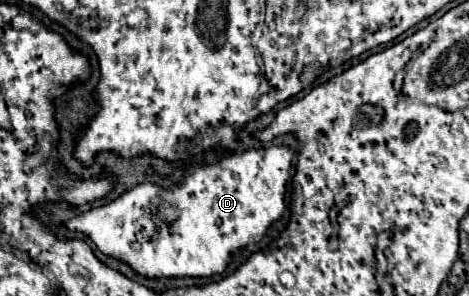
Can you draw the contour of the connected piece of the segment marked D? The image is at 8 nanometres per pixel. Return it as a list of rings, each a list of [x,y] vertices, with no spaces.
[[[266,146],[252,148],[242,154],[234,154],[228,160],[222,160],[204,168],[190,168],[186,180],[170,192],[160,190],[158,186],[144,182],[134,190],[128,190],[118,200],[88,210],[68,222],[70,230],[78,230],[92,238],[100,252],[120,258],[130,264],[136,272],[160,278],[160,276],[212,276],[224,272],[228,258],[234,250],[246,244],[260,240],[268,226],[278,220],[284,212],[284,192],[290,178],[290,164],[294,152],[288,146]]]

